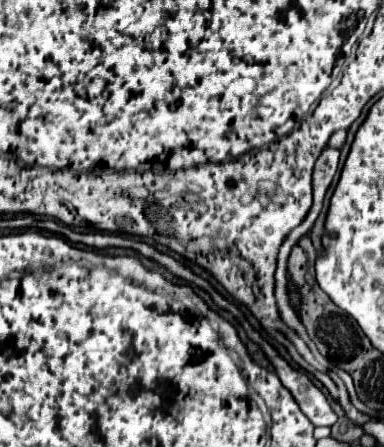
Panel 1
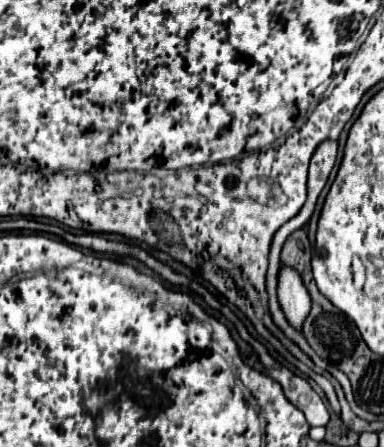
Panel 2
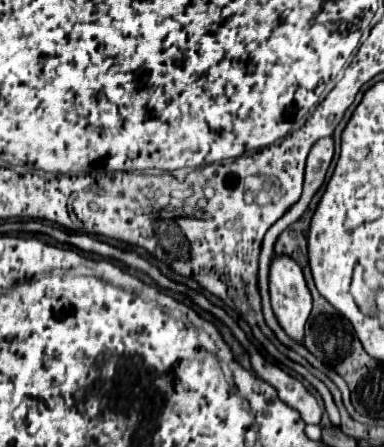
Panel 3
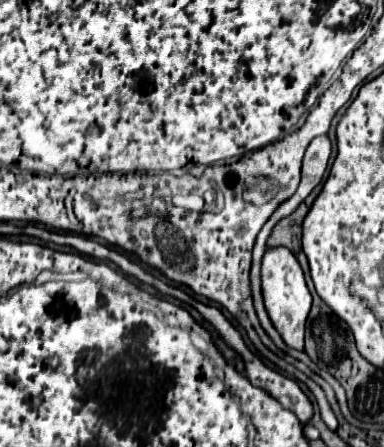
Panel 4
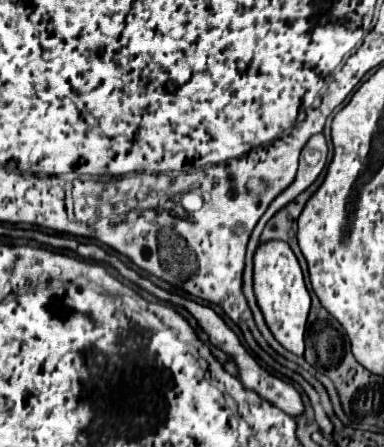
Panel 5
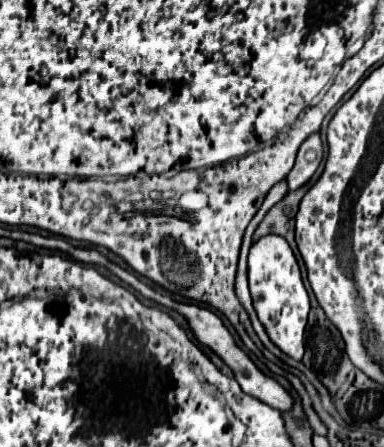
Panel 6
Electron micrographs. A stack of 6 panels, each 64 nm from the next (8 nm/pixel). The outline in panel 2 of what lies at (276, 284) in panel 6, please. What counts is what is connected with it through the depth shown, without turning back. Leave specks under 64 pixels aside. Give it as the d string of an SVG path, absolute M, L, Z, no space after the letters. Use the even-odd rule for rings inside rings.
M288 266L280 268L278 296L280 296L280 306L288 316L288 322L292 322L296 328L302 328L302 322L310 312L310 296L296 270Z

